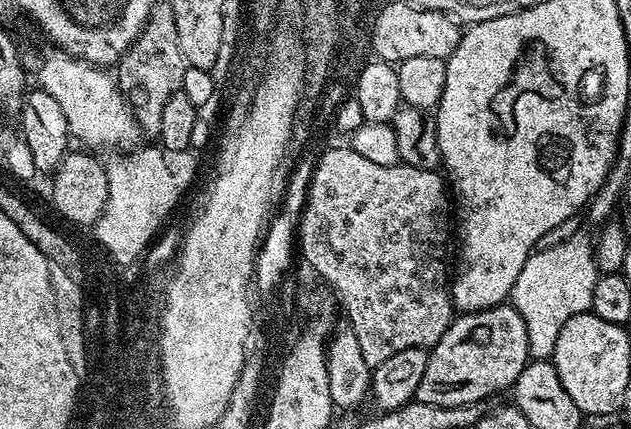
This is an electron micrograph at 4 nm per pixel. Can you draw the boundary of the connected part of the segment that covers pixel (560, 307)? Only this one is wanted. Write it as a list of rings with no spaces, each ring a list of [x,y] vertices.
[[[571,236],[560,244],[542,248],[532,252],[525,266],[521,266],[509,297],[511,307],[521,314],[521,318],[525,318],[531,360],[552,359],[557,336],[565,322],[574,315],[590,312],[593,286],[597,286],[601,275],[596,264],[592,237]]]

